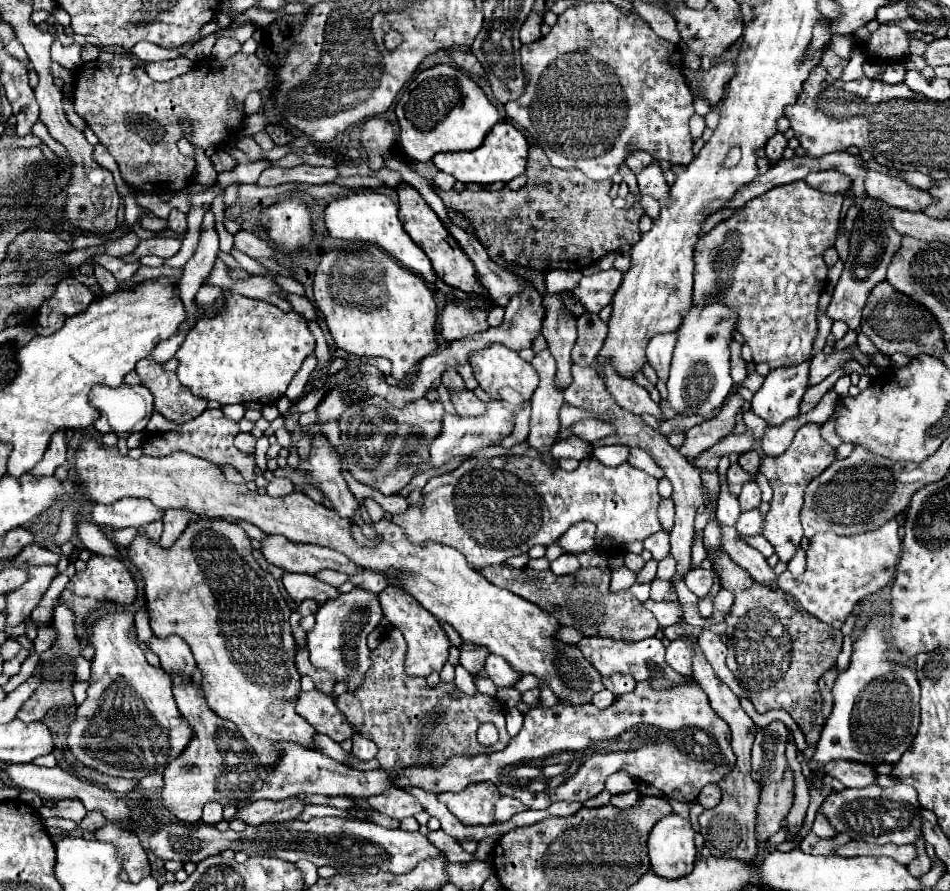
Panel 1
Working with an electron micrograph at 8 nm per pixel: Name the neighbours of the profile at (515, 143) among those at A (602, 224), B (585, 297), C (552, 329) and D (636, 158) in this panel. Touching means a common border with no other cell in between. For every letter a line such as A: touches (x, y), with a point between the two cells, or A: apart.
A: touches (526, 157)
B: apart
C: apart
D: apart

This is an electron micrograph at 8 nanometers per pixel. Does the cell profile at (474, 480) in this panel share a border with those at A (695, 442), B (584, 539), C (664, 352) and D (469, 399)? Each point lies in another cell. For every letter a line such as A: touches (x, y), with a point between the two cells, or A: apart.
A: apart
B: touches (579, 522)
C: apart
D: apart

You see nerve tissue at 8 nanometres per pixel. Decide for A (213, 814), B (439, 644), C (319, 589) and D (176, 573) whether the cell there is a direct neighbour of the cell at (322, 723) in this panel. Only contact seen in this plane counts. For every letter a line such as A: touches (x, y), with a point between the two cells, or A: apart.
A: apart
B: apart
C: apart
D: touches (303, 716)

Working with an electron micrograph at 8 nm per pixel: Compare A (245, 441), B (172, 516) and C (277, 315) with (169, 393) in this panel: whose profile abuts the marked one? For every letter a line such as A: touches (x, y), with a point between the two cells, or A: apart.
A: apart
B: apart
C: touches (189, 389)

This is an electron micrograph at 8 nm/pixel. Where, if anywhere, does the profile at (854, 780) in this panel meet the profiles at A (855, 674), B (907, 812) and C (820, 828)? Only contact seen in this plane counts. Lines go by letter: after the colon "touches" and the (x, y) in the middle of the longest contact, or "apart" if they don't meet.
A: touches (848, 760)
B: touches (861, 786)
C: apart

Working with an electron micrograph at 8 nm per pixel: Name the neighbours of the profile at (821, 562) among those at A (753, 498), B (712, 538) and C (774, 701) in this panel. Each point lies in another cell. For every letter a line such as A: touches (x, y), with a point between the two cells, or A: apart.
A: apart
B: apart
C: touches (812, 614)

